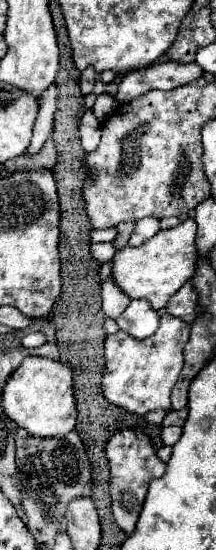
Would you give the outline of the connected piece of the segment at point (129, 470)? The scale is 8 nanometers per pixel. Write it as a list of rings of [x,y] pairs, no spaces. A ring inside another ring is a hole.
[[[119,430],[117,434],[111,436],[107,444],[107,458],[111,466],[111,508],[117,526],[125,532],[131,534],[135,530],[137,518],[141,514],[141,506],[149,488],[149,482],[157,480],[165,472],[165,464],[157,458],[155,448],[149,442],[149,436],[139,432],[139,430]]]

